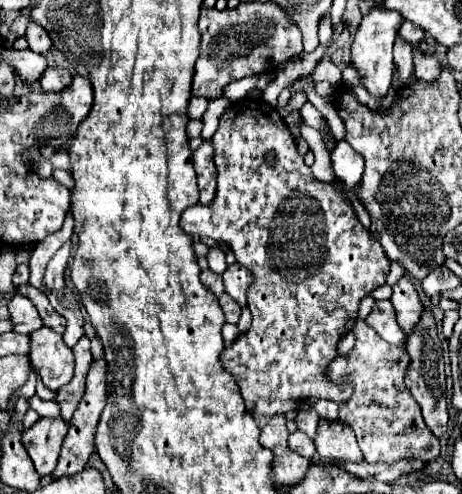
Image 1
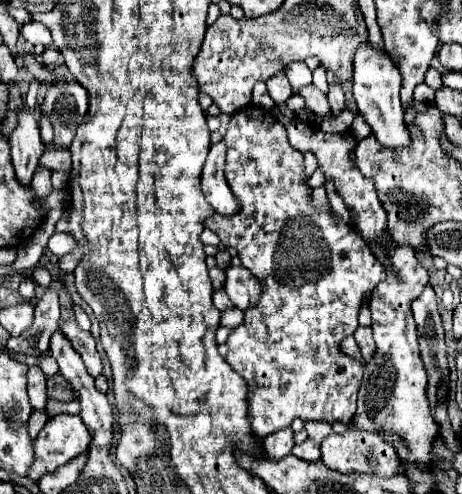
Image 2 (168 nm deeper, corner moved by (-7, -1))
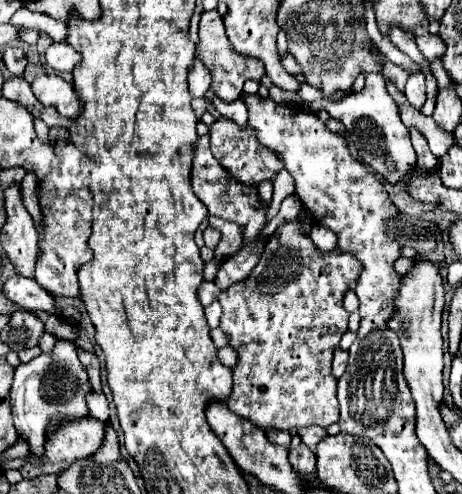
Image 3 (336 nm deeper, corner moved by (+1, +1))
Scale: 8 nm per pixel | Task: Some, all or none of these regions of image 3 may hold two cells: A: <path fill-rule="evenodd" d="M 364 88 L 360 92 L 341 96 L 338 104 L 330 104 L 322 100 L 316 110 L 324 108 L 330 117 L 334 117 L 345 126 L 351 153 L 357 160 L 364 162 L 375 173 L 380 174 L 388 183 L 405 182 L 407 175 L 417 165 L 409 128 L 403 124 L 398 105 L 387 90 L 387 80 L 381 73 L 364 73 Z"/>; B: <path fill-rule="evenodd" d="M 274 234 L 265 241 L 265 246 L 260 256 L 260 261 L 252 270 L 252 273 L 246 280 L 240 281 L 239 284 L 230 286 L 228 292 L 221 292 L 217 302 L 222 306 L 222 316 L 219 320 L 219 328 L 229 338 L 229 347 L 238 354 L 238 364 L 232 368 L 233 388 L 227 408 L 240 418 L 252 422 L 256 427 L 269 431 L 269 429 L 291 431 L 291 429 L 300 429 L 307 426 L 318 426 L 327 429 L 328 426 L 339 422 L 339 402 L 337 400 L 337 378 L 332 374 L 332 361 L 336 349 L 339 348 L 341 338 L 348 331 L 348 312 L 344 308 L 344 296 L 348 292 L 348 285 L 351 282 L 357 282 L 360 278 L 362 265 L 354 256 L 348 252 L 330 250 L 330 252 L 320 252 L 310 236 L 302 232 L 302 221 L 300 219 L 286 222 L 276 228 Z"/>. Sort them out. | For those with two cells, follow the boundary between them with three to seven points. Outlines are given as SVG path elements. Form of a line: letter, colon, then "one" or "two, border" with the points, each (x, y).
A: one
B: one

